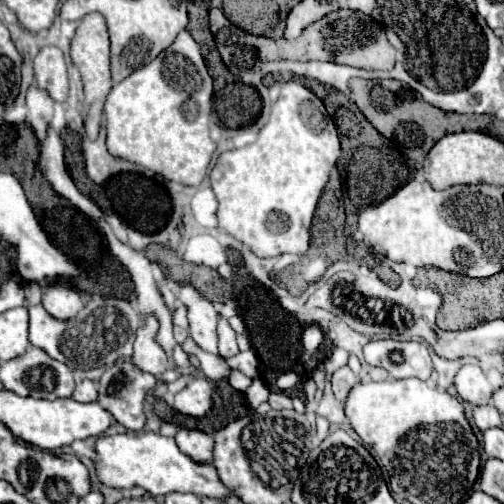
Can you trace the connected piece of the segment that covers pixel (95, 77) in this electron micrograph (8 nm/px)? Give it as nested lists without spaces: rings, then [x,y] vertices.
[[[88,14],[80,20],[76,34],[70,44],[70,58],[74,66],[80,70],[82,82],[84,82],[84,96],[88,102],[86,108],[86,118],[84,118],[84,130],[90,140],[98,136],[100,130],[100,120],[102,120],[102,106],[104,100],[112,88],[112,78],[110,78],[110,40],[108,40],[108,30],[106,30],[106,20],[102,14]]]

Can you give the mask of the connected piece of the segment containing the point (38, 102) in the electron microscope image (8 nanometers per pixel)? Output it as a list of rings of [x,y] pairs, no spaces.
[[[32,86],[26,94],[26,102],[28,102],[28,122],[34,128],[36,138],[42,142],[42,138],[46,138],[46,130],[52,122],[52,112],[54,112],[54,100],[40,90],[38,86]]]

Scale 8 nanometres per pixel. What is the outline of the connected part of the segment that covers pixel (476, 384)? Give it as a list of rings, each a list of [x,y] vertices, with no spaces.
[[[462,366],[460,372],[456,374],[456,390],[458,394],[470,402],[472,406],[480,406],[480,404],[490,404],[492,398],[492,386],[488,384],[484,372],[478,366]]]

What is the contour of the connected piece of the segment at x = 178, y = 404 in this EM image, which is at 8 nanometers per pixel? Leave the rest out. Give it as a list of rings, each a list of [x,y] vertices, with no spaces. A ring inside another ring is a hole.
[[[194,378],[174,396],[174,408],[180,414],[204,418],[212,410],[212,384],[206,378]]]

